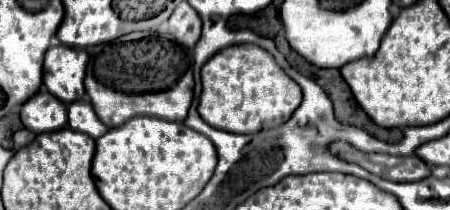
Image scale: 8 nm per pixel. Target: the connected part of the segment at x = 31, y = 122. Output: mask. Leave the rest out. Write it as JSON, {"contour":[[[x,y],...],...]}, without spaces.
{"contour":[[[40,91],[22,105],[20,119],[34,133],[58,131],[68,125],[68,107],[48,91]]]}

